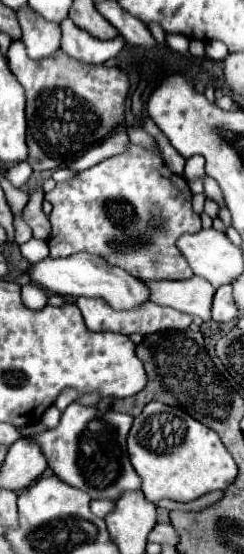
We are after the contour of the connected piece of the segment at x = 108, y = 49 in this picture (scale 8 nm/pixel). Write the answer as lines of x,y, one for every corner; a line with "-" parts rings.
64,18
60,28
62,28
62,50
70,58
80,60
84,64
102,64
114,58
124,46
124,38
120,34
112,40
98,40
86,34
84,30
78,30
74,22
70,22
70,18

